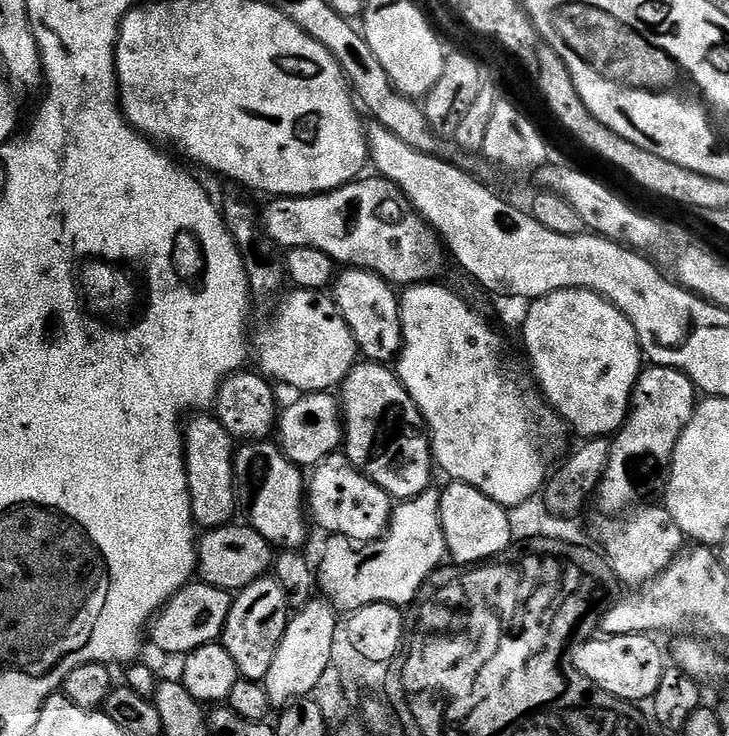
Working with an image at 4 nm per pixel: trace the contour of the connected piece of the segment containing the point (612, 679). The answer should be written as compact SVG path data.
M631 632L625 636L601 635L600 640L581 640L572 650L572 666L587 680L594 682L606 694L629 702L651 701L658 690L666 667L664 652L648 634Z

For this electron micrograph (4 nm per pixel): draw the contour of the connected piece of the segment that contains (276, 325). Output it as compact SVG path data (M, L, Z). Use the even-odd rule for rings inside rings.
M323 291L290 292L275 305L276 313L257 332L255 329L251 337L254 360L260 363L259 371L269 381L277 385L285 384L288 388L297 388L295 391L300 394L339 389L358 362L356 339L346 318L342 318L331 295Z

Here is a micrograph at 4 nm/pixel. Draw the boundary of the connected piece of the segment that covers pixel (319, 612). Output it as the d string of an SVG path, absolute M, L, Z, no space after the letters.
M313 598L304 607L295 609L291 613L286 634L282 634L282 642L278 642L278 654L274 654L274 663L270 665L270 670L262 681L273 709L282 710L287 704L295 704L298 700L311 697L314 686L318 686L318 681L322 679L322 674L326 674L326 670L333 667L332 651L336 648L336 616L338 617L337 609L324 598Z

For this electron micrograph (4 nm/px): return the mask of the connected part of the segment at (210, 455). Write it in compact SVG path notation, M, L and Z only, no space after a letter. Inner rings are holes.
M212 414L193 415L187 421L186 427L183 429L183 434L184 461L186 462L188 488L190 489L190 498L192 499L193 521L204 530L223 528L224 525L233 523L235 516L232 515L236 512L236 496L238 500L236 472L232 469L232 458L234 455L234 441L232 436L222 426L222 422Z

